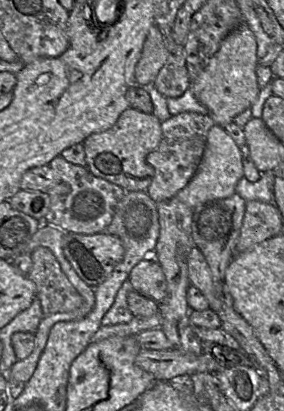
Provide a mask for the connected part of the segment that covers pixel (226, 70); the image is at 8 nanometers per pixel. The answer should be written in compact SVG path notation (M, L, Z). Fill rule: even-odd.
M246 23L231 31L221 42L219 50L210 58L201 73L191 81L196 98L206 106L215 123L225 126L257 100L260 86L256 74L259 66L257 41Z

